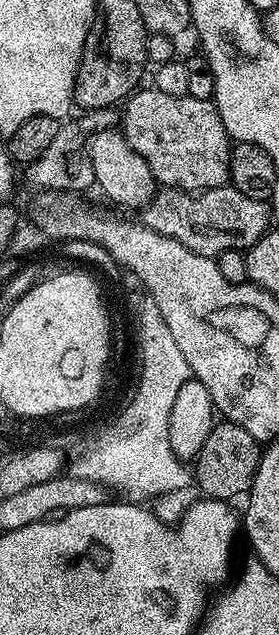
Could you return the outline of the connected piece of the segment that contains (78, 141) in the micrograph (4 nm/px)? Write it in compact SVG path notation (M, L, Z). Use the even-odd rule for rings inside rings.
M116 107L94 108L77 115L66 119L58 127L55 138L51 138L51 146L47 146L47 150L43 150L43 154L32 160L24 169L25 180L31 187L48 190L50 193L73 194L69 192L81 192L84 188L92 189L96 185L95 166L91 166L89 157L89 141L95 134L110 131L118 123L119 112Z

